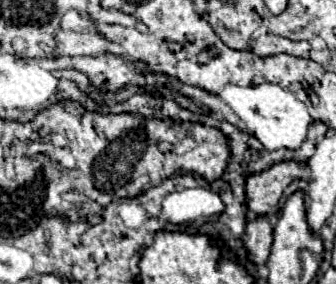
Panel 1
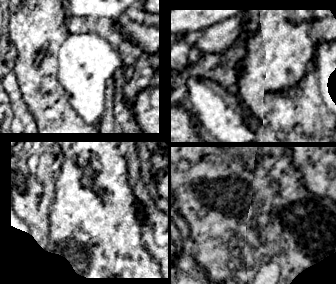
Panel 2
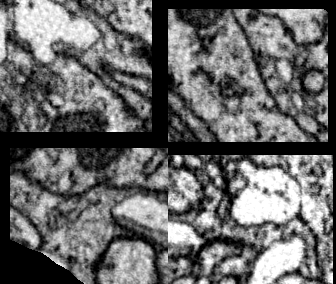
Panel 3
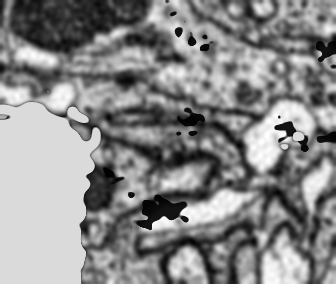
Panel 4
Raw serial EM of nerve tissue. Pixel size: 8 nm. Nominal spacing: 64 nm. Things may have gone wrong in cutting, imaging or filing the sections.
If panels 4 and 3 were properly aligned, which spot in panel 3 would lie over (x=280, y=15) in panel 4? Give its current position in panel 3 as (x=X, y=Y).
(x=320, y=96)

